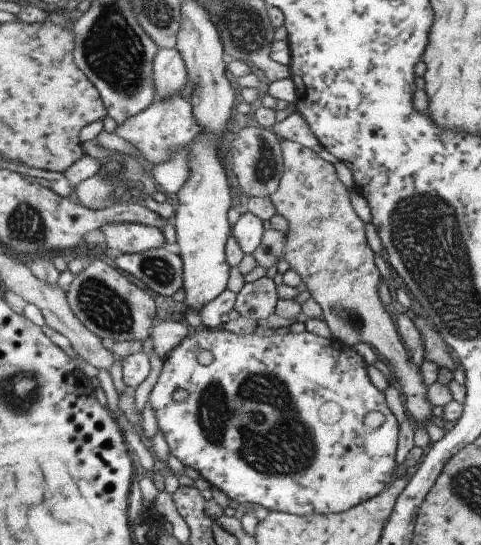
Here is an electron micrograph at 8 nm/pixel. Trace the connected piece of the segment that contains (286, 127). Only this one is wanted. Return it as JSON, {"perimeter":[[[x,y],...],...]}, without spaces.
{"perimeter":[[[296,111],[289,117],[275,123],[269,128],[279,139],[290,140],[296,142],[298,145],[311,149],[318,153],[322,147],[319,141],[315,139],[313,133],[309,130],[307,123],[302,119],[301,115]]]}

